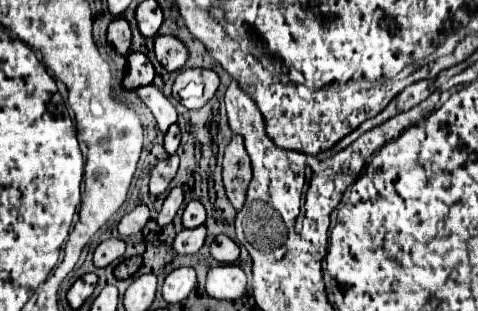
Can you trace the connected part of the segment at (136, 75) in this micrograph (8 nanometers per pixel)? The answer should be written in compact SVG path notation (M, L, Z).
M130 52L128 54L128 70L124 74L122 88L136 90L140 86L152 84L152 78L154 78L154 66L150 64L150 60L140 52Z

